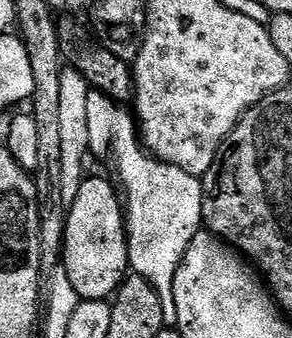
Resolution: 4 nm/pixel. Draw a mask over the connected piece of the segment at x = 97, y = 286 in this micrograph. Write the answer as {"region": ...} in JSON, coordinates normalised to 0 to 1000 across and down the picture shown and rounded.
{"region":[[[295,521],[257,601],[229,618],[216,799],[277,891],[384,882],[445,805],[421,583],[384,541],[360,524]]]}

